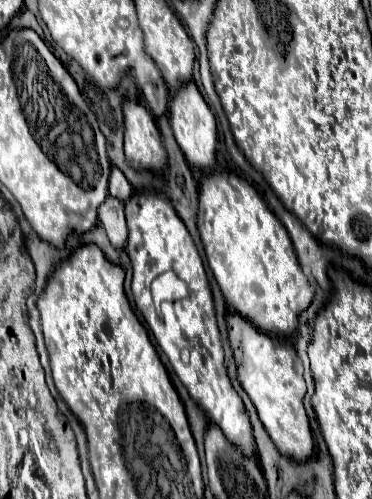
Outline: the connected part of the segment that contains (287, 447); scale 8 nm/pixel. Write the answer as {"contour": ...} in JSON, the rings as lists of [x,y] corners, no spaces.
{"contour":[[[238,313],[228,317],[228,339],[234,351],[234,359],[238,365],[238,379],[252,399],[260,421],[268,429],[274,445],[282,455],[294,461],[306,461],[314,451],[314,437],[308,425],[306,409],[302,405],[306,387],[300,381],[298,373],[286,373],[276,357],[274,343],[268,335],[254,329],[248,321],[244,321]]]}

